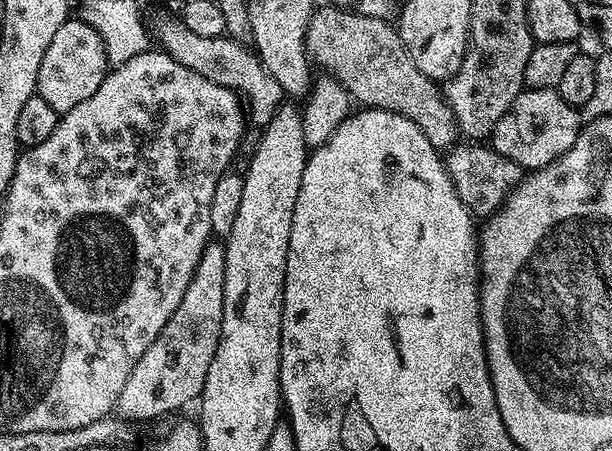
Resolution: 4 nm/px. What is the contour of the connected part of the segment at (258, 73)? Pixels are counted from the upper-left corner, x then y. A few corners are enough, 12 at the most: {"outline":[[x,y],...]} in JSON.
{"outline":[[177,17],[154,36],[176,62],[238,93],[262,130],[283,88],[247,45]]}

